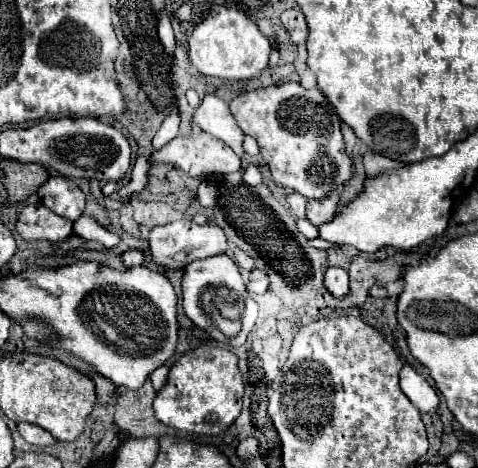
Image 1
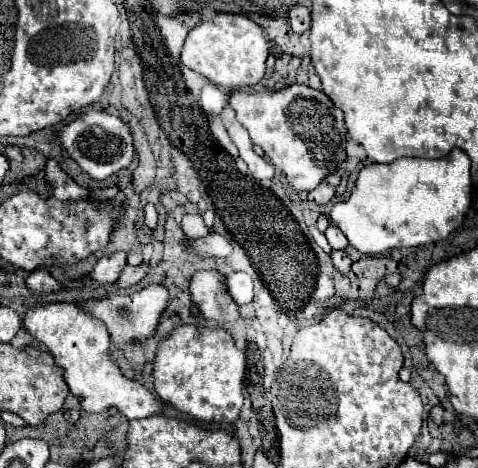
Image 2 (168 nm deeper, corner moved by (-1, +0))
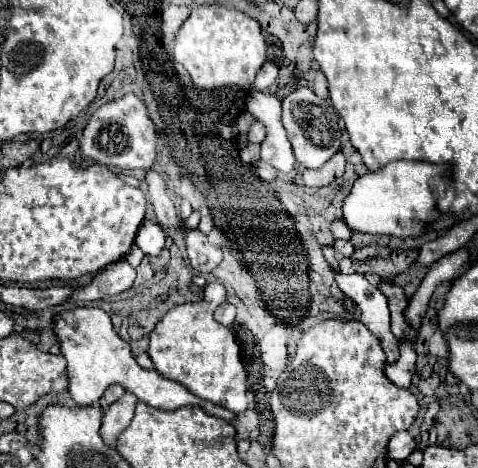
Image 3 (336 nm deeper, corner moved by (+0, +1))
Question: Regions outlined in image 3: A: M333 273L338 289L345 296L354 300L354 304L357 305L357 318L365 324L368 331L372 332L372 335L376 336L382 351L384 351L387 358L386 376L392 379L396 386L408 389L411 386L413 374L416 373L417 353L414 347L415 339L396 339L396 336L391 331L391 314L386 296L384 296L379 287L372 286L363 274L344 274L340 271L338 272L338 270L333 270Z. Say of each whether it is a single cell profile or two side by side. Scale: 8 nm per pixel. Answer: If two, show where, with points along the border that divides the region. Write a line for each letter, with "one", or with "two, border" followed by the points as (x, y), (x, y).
A: two, border (399, 339), (397, 342), (398, 358), (393, 363), (387, 364)

